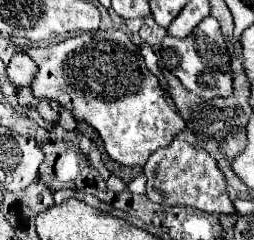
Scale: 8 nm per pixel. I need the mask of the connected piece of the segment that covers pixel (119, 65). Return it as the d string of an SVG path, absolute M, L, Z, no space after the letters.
M98 30L94 34L82 32L74 38L66 38L58 44L50 46L20 46L24 54L28 54L36 66L38 72L34 74L34 80L30 84L32 94L36 100L56 100L62 108L70 110L76 122L90 124L102 138L106 152L112 160L124 164L124 166L144 166L158 148L168 146L178 132L184 130L184 120L178 116L178 110L174 102L164 102L166 92L162 90L158 78L148 72L144 58L136 44L130 42L130 38L120 30Z

